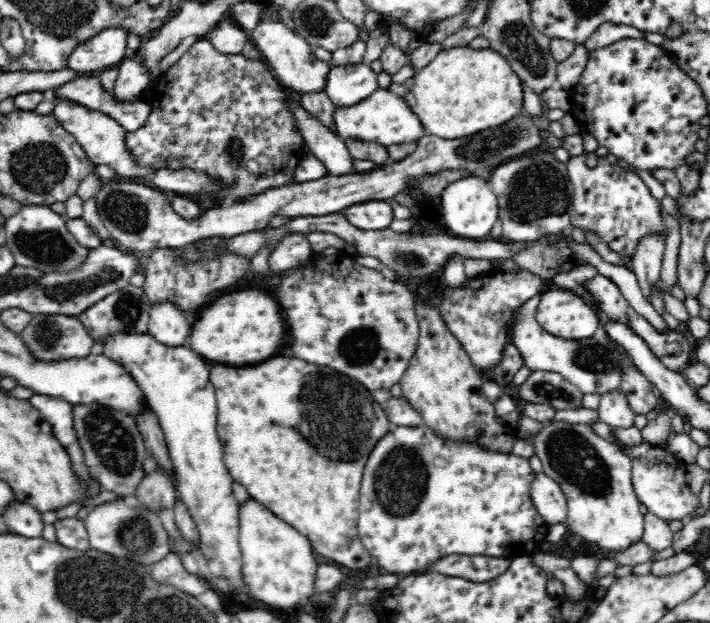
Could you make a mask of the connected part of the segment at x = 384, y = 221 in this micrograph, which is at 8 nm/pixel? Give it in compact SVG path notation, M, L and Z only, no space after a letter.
M382 199L360 202L345 209L345 217L359 229L388 228L393 216L392 204Z

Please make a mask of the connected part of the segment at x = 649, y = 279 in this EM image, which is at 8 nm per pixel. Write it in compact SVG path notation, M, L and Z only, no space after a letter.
M652 233L643 236L637 244L631 261L633 272L637 276L644 297L650 301L652 287L660 279L660 268L662 268L662 254L666 237L660 233Z

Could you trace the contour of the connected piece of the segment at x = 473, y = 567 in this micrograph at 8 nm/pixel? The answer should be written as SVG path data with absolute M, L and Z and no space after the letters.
M450 555L429 565L428 572L458 576L472 582L489 582L505 574L512 562L503 557Z

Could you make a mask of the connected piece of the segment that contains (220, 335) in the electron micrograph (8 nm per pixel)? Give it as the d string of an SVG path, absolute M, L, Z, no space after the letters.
M244 290L236 294L221 293L222 298L206 306L198 320L190 326L190 336L187 344L199 357L212 360L212 362L222 362L222 364L252 364L260 360L272 358L280 348L284 346L284 336L286 336L286 323L282 320L284 314L280 314L280 302L274 300L268 294L260 294L256 290Z

